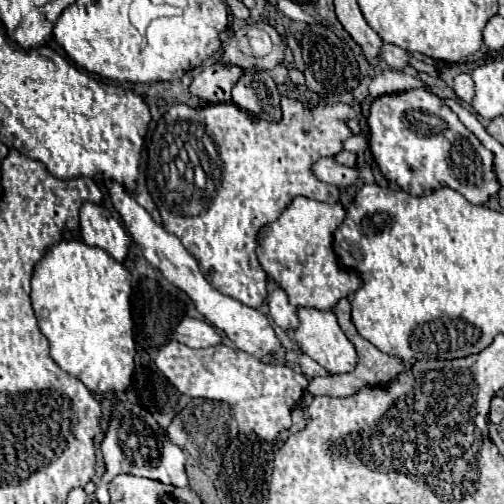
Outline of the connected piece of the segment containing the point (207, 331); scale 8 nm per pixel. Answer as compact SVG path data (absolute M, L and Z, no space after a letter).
M185 317L173 331L173 337L179 343L185 343L187 347L211 347L211 345L221 345L221 335L219 331L201 319Z

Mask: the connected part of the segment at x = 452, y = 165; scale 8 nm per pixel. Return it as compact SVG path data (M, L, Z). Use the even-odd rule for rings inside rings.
M409 89L401 93L381 95L371 103L371 113L367 117L369 125L369 149L375 157L381 173L387 181L399 185L413 197L441 187L451 187L459 191L469 203L483 205L489 197L497 195L499 183L493 175L493 155L481 141L459 121L459 117L433 93L427 89Z

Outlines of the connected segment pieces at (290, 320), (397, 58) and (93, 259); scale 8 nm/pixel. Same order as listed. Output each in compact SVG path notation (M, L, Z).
M275 289L269 297L267 297L267 305L269 305L269 313L273 317L273 321L289 331L289 329L297 329L299 325L299 317L297 317L297 307L293 307L289 301L287 301L287 293L283 289Z
M383 43L383 47L381 47L381 57L383 57L383 59L387 61L387 65L393 67L393 69L403 69L403 67L407 67L407 61L409 61L405 49L401 49L401 47L393 45L393 43Z
M61 241L45 253L31 279L31 301L43 335L51 345L51 359L69 375L81 379L93 395L123 395L133 375L133 321L131 321L131 275L111 259L103 249L89 247L83 241Z

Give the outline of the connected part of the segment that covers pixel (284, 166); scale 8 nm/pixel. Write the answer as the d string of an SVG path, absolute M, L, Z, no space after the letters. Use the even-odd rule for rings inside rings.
M281 97L281 109L283 109L283 121L281 123L269 123L269 121L261 121L251 117L249 113L245 113L243 109L239 109L235 103L217 103L217 105L205 105L199 109L191 109L187 105L173 105L169 107L169 111L163 115L163 119L157 123L157 129L153 131L151 139L147 141L147 189L157 205L157 209L161 211L163 217L163 227L177 235L179 241L183 243L183 247L195 257L201 273L205 275L205 279L223 295L229 295L237 301L241 301L247 307L255 307L259 309L267 297L267 273L263 271L263 267L257 261L257 235L261 231L261 227L265 227L267 223L273 223L283 209L291 203L293 197L303 195L309 199L317 199L317 201L325 201L325 203L337 203L339 201L339 189L319 181L313 173L311 173L311 165L319 159L319 157L333 157L335 153L339 153L343 147L343 139L347 139L351 135L351 129L347 125L345 119L349 119L353 115L349 105L337 103L337 105L317 105L315 109L305 109L297 99L289 99L289 97Z

